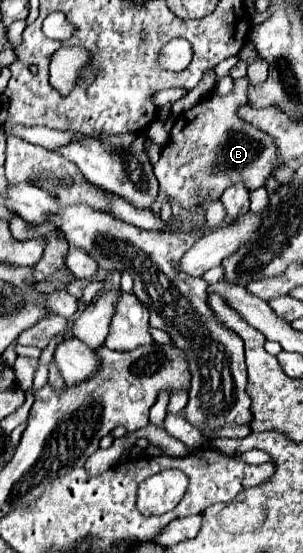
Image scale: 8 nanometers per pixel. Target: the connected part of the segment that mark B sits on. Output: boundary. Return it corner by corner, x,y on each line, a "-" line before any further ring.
244,77
234,81
228,95
212,95
176,119
170,141
154,167
160,181
160,197
150,211
156,217
160,217
162,203
170,199
176,199
186,211
196,211
202,199
206,199
206,203
216,201
224,189
234,183
244,183
250,191
258,189
272,175
274,167
280,165
280,161
276,161
276,149
272,149
272,139
236,117
236,109
246,103
246,91
248,79

